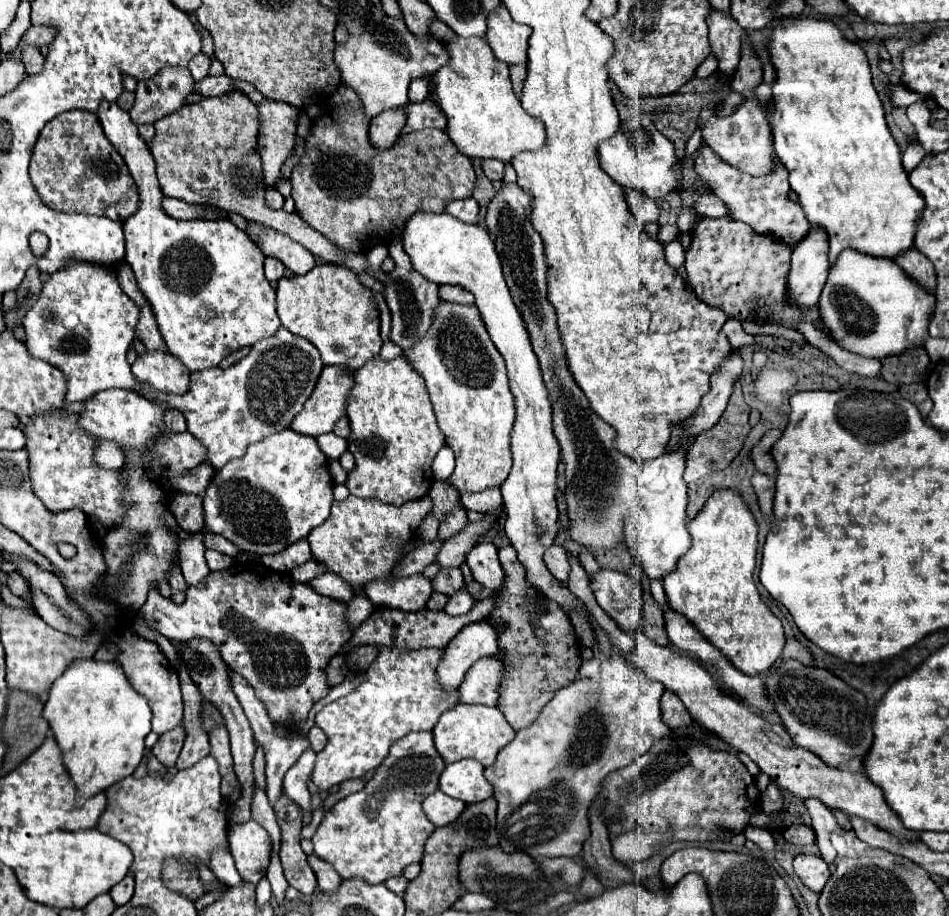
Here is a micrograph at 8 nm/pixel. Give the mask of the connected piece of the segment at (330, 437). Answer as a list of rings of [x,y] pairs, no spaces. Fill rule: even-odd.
[[[333,432],[325,434],[325,436],[319,436],[317,438],[317,444],[321,448],[321,452],[329,458],[329,460],[339,460],[339,456],[347,450],[347,442],[339,436],[335,436]]]

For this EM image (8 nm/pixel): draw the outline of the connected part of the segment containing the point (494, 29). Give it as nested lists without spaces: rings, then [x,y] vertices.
[[[505,6],[495,8],[495,12],[487,16],[487,42],[501,62],[525,64],[529,36],[531,28],[513,22]]]

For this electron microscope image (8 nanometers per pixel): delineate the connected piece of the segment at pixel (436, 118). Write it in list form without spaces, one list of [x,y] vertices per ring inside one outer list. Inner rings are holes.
[[[423,100],[423,102],[409,102],[405,106],[407,110],[407,124],[403,128],[403,134],[423,130],[423,128],[445,128],[445,116],[439,110],[433,100]]]

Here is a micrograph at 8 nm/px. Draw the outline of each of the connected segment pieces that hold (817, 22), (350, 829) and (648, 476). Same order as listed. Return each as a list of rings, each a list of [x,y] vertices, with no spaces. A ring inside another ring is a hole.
[[[773,18],[773,30],[769,40],[765,42],[765,48],[769,52],[771,64],[775,68],[775,80],[773,80],[773,94],[767,106],[767,116],[769,116],[769,124],[773,128],[773,142],[775,142],[775,154],[779,156],[779,160],[783,162],[783,166],[789,172],[789,184],[791,188],[797,192],[799,196],[799,204],[807,216],[807,220],[815,226],[823,226],[829,234],[829,262],[835,262],[835,256],[843,250],[843,248],[855,248],[863,254],[871,254],[871,256],[885,256],[885,258],[895,258],[899,252],[907,250],[913,246],[913,236],[915,236],[915,220],[919,218],[919,212],[923,208],[923,198],[921,194],[909,184],[909,178],[901,166],[901,154],[899,148],[887,128],[885,122],[885,112],[883,112],[883,104],[877,96],[877,90],[873,88],[871,82],[871,72],[869,72],[869,62],[867,56],[863,52],[863,48],[857,42],[847,40],[841,30],[825,18]]]
[[[411,732],[405,738],[397,740],[391,746],[389,756],[375,770],[373,778],[367,780],[365,788],[361,792],[349,794],[347,798],[339,800],[323,816],[323,822],[313,834],[313,854],[329,862],[345,880],[361,878],[367,884],[379,884],[391,876],[401,876],[407,864],[421,860],[423,844],[429,838],[429,834],[435,830],[435,826],[421,812],[421,802],[439,788],[437,784],[439,784],[439,776],[443,768],[445,768],[445,762],[433,746],[431,732]]]
[[[681,446],[677,452],[663,454],[655,460],[641,464],[641,474],[637,476],[639,484],[639,510],[637,510],[637,550],[639,564],[649,578],[663,578],[667,572],[675,570],[675,562],[691,546],[691,536],[685,528],[685,506],[687,506],[687,484],[683,482],[683,452]]]

